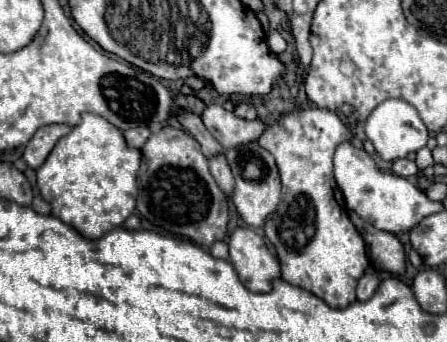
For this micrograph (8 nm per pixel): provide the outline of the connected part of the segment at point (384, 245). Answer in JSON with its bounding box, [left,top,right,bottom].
[349,212,405,276]

